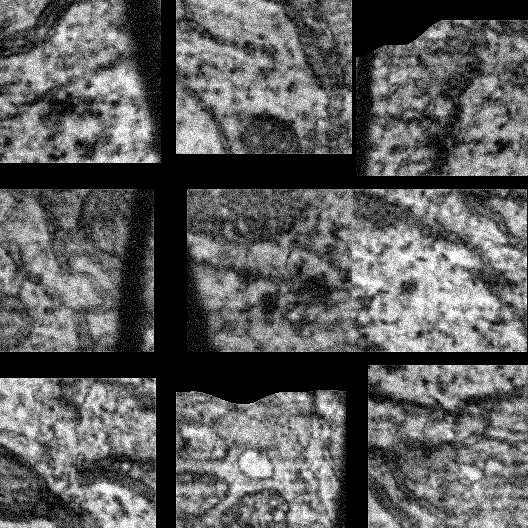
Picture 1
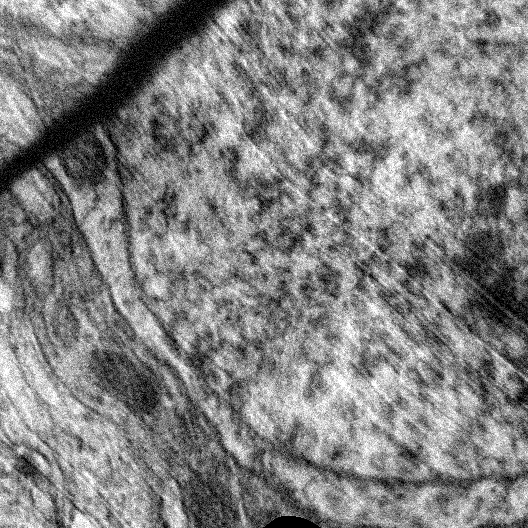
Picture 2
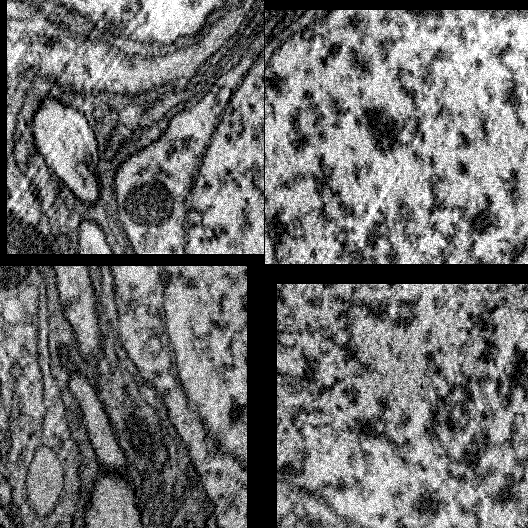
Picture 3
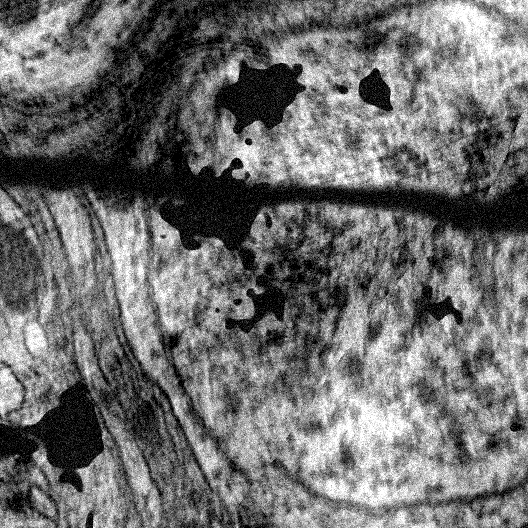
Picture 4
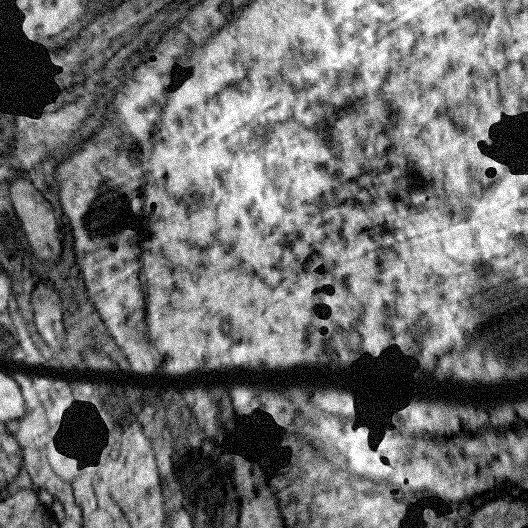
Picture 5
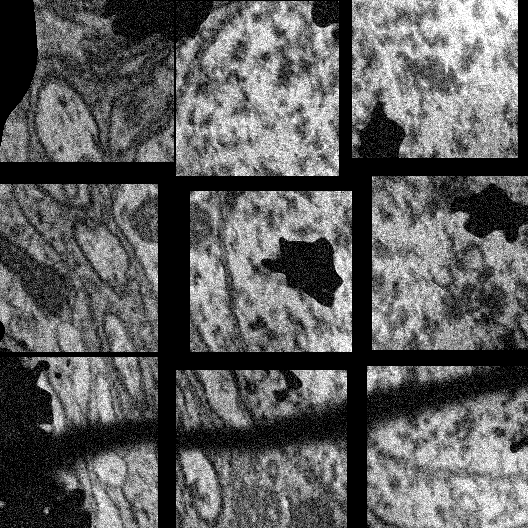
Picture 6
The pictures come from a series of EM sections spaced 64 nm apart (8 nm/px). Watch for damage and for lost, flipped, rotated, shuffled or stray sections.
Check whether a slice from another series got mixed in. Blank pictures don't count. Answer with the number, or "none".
1

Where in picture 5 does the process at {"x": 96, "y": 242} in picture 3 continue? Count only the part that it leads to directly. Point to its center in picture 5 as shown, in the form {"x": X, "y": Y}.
{"x": 44, "y": 228}

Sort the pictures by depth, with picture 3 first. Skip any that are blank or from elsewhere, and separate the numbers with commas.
3, 4, 6, 2, 5

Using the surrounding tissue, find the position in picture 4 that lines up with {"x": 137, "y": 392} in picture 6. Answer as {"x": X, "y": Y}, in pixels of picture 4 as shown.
{"x": 93, "y": 378}

